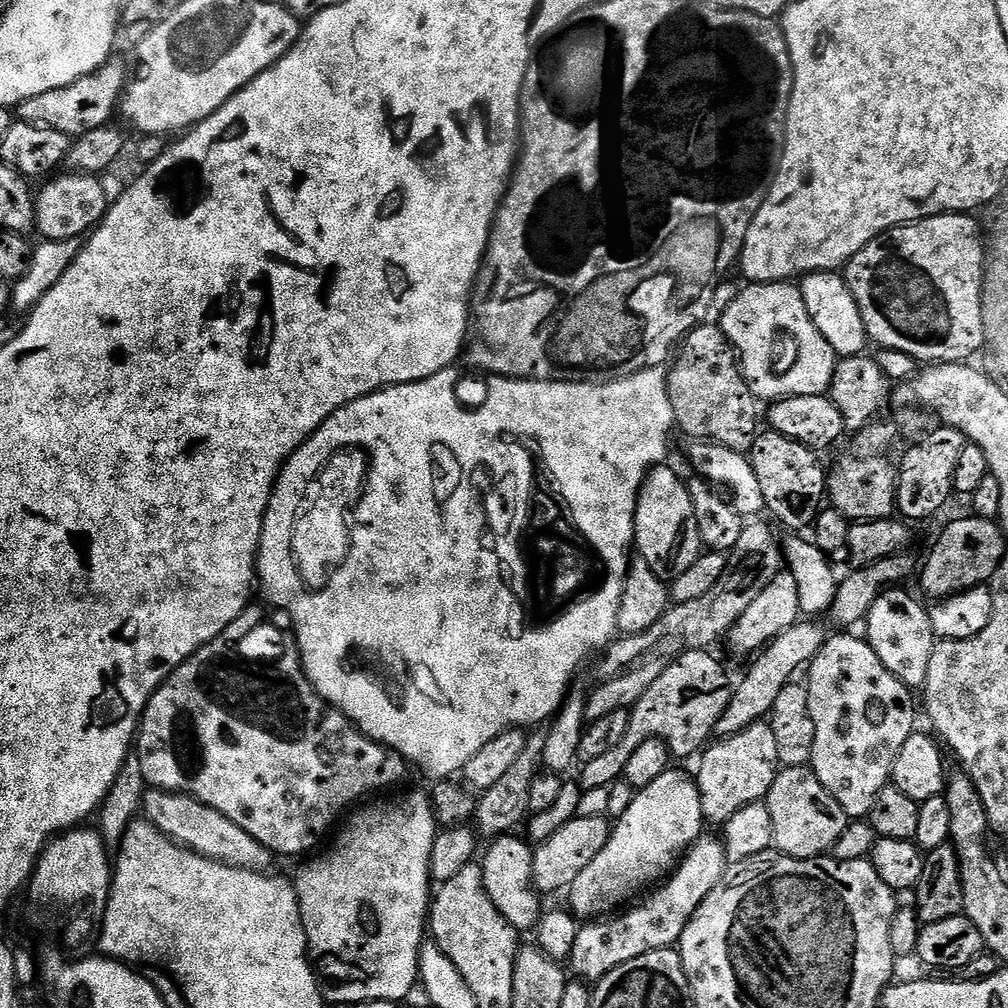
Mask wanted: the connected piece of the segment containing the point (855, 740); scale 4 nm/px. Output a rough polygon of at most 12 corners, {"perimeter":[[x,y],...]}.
{"perimeter":[[867,639],[807,665],[811,770],[866,818],[918,704]]}

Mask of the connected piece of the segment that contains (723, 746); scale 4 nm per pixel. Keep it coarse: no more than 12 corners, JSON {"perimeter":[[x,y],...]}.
{"perimeter":[[768,722],[709,743],[694,779],[723,826],[782,767]]}

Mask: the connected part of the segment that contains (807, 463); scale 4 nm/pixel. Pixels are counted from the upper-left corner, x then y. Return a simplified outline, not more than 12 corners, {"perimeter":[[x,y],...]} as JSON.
{"perimeter":[[771,430],[750,459],[764,507],[788,530],[826,500],[815,451]]}

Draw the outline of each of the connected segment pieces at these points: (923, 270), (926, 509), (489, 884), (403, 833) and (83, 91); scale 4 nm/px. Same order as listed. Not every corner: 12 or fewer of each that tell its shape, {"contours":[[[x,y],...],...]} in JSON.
{"contours":[[[944,212],[842,269],[873,345],[958,364],[984,347],[986,244]],[[936,426],[898,460],[905,521],[936,516],[954,496],[965,438]],[[495,837],[482,856],[490,902],[517,933],[542,915],[533,845]],[[432,802],[357,807],[294,879],[329,1005],[399,1002],[434,895]],[[122,61],[16,105],[25,124],[80,137],[107,125]]]}

